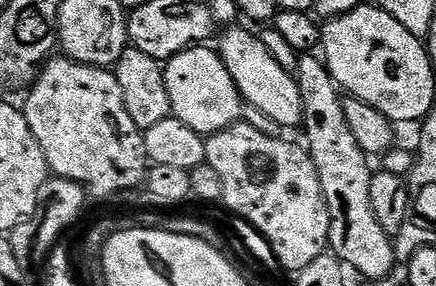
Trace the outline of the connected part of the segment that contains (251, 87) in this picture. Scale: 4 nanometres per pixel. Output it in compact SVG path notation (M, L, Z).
M235 24L218 35L217 53L225 68L229 68L229 76L233 76L244 103L279 126L298 127L303 121L303 105L301 92L294 77L285 68L281 68L277 60L273 60L269 48L265 48L263 39L258 33L250 34L240 26Z

